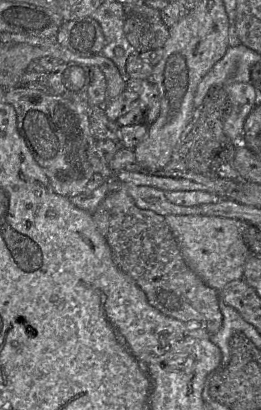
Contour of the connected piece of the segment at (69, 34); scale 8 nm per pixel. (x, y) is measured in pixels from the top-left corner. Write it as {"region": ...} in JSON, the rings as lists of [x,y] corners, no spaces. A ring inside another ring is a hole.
{"region":[[[92,16],[65,21],[56,42],[81,56],[101,54],[105,37],[100,24]]]}

